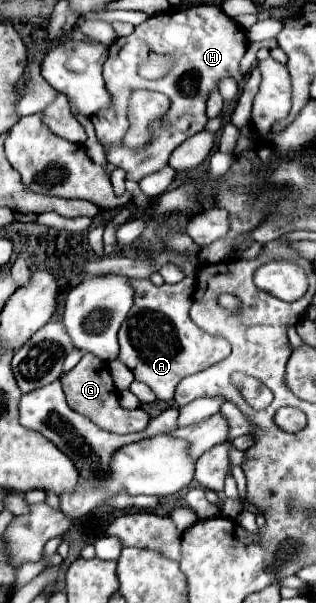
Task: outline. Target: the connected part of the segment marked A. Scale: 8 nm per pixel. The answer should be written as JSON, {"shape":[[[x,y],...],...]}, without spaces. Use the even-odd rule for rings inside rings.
{"shape":[[[129,278],[129,282],[135,290],[135,302],[119,330],[119,360],[135,374],[135,380],[145,382],[159,400],[169,402],[181,378],[227,358],[231,344],[225,338],[207,334],[189,318],[193,278],[173,286],[155,286],[149,278]]]}

